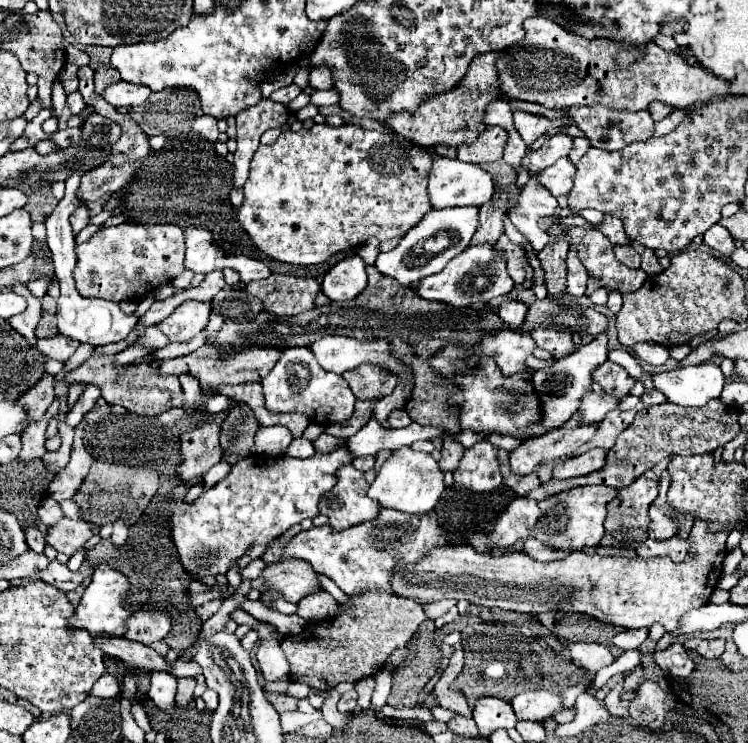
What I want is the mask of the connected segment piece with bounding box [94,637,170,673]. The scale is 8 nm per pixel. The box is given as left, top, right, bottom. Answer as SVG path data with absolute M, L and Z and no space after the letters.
M100 637L94 641L102 647L102 653L118 657L136 669L144 669L148 673L154 673L154 671L170 673L170 663L148 645L128 641L124 637Z

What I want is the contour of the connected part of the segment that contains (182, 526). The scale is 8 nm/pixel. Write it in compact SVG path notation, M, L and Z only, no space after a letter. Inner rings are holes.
M346 445L328 455L316 453L308 459L270 459L254 455L232 465L230 475L212 489L206 489L192 505L183 503L186 485L172 489L167 496L176 506L168 523L180 565L198 579L226 575L232 563L244 569L250 561L260 559L272 541L284 535L292 525L318 515L318 501L336 485L336 471L344 463L352 463Z

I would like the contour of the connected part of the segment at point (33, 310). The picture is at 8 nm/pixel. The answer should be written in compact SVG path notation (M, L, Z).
M14 285L14 291L18 295L24 295L28 299L28 309L16 317L10 317L8 323L12 325L12 329L16 329L32 347L36 347L36 337L34 337L34 329L40 321L40 301L36 297L32 297L32 293L26 289L26 285Z

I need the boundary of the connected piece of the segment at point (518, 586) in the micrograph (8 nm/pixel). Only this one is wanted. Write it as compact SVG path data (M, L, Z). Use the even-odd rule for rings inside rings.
M696 521L694 523L694 529L690 533L690 551L688 555L684 557L682 563L672 563L670 557L648 557L648 559L642 559L642 557L636 557L636 559L622 559L622 557L600 557L600 555L584 555L584 553L572 553L568 555L566 559L562 561L552 561L552 563L540 563L540 561L534 561L532 557L524 555L524 553L504 553L502 557L492 557L492 555L482 555L482 553L476 553L474 549L470 549L468 545L454 545L454 547L434 547L432 553L428 553L428 557L424 557L420 563L416 565L400 565L396 567L396 573L392 577L392 589L394 589L394 595L398 597L406 597L406 599L414 599L416 603L430 603L430 601L440 601L440 599L466 599L474 605L482 605L482 607L494 607L494 609L506 609L506 611L520 611L520 613L544 613L548 609L552 611L572 611L572 613L586 613L590 617L596 617L598 621L604 621L604 623L612 623L612 625L620 625L620 627L626 627L626 629L640 629L640 627L652 627L654 623L662 623L666 627L666 631L674 631L678 627L678 621L680 617L690 611L690 609L700 609L704 603L709 601L709 597L718 583L718 577L722 577L722 561L726 557L726 537L730 535L732 529L722 529L720 533L712 533L708 529L708 523L706 521Z

